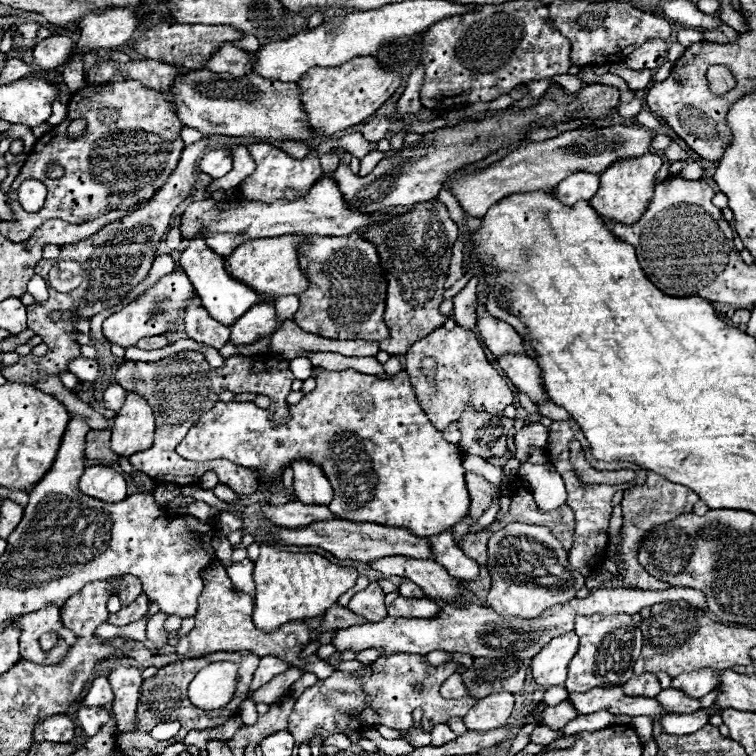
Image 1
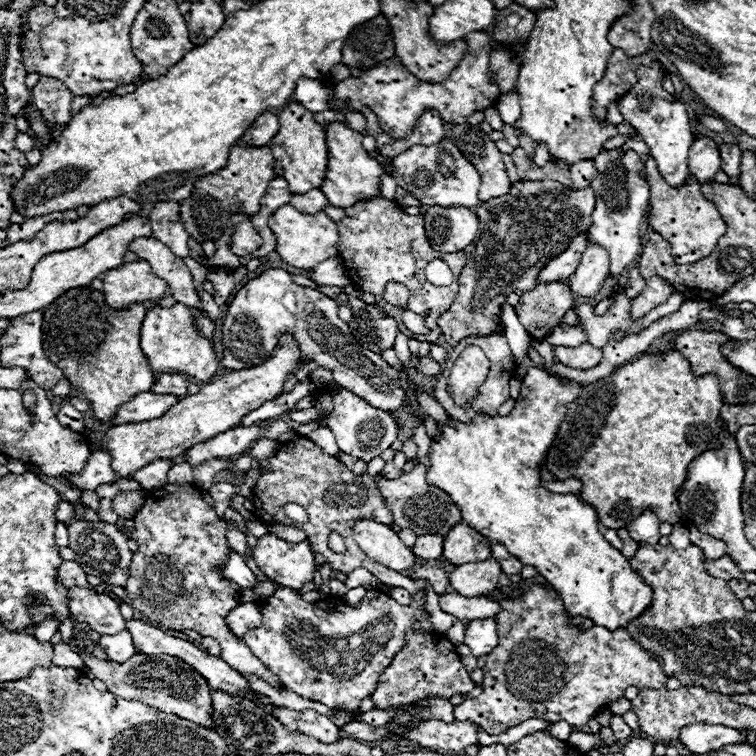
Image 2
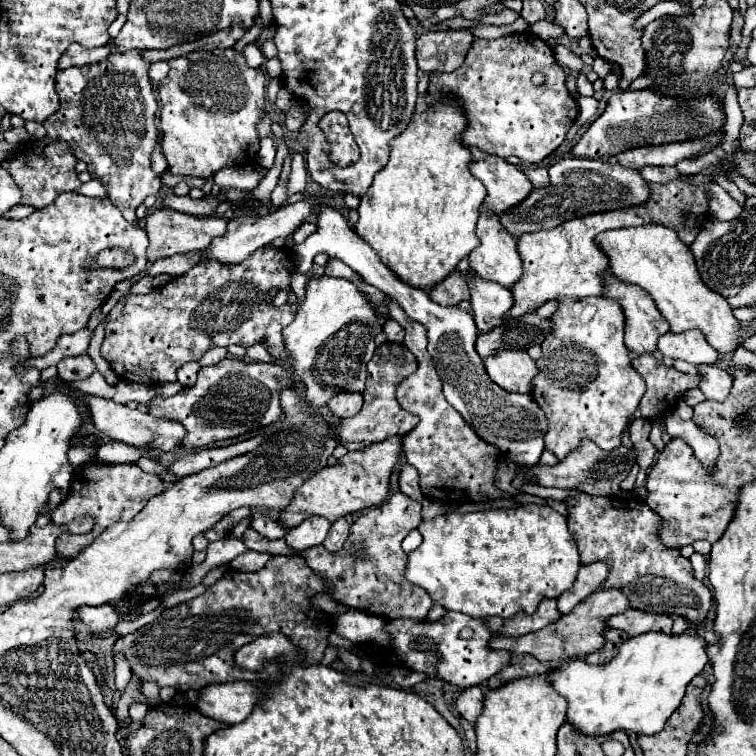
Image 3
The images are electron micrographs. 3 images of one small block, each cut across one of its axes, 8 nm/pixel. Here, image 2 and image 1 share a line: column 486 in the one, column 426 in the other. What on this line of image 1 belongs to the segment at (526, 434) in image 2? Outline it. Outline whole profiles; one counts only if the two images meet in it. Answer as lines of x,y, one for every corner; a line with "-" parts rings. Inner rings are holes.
354,368
340,372
322,370
316,376
316,390
304,394
296,406
290,406
290,420
282,426
274,426
268,412
252,402
218,402
196,422
176,451
183,458
196,462
222,458
246,468
256,468
260,472
260,482
266,482
278,470
288,468
294,458
304,456
306,460
320,464
332,482
334,500
328,508
336,518
408,528
418,538
438,536
468,518
470,496
464,484
466,470
462,468
462,452
458,446
446,442
442,432
436,430
420,410
406,372
396,374
392,380
380,380
376,376
360,374
-
352,492
368,494
362,496
366,502
352,508
352,504
356,504

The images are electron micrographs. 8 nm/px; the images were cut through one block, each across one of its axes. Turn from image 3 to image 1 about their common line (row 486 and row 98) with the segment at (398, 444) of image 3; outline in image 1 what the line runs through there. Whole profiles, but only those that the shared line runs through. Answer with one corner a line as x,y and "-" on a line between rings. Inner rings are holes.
372,56
352,58
344,66
328,66
314,68
298,80
298,88
302,90
300,102
308,116
308,126
318,136
332,136
340,130
346,130
354,124
364,122
370,114
374,114
400,86
400,66
388,70
378,64

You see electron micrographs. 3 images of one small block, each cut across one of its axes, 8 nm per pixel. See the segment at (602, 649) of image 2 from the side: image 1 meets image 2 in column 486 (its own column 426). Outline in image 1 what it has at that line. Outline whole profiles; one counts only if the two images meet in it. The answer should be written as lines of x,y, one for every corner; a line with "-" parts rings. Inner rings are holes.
390,654
382,656
373,664
356,672
335,670
330,678
318,680
314,686
306,688
294,704
294,712
288,720
288,732
294,736
296,746
312,742
316,736
322,740
332,734
360,732
372,724
382,724
396,730
410,730
416,726
414,710
422,710
420,728
430,732
436,724
446,724
452,716
464,718
464,714
474,706
474,698
448,700
440,696
442,682
456,674
460,668
458,662
432,666
426,656
420,654
-
416,686
422,686
416,690

